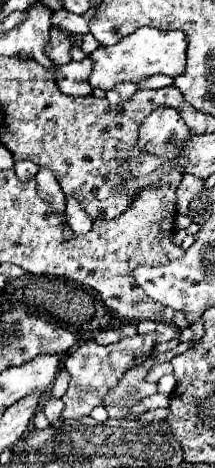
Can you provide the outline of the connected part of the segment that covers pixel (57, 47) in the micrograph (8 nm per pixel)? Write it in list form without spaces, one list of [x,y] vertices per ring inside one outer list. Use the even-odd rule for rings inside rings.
[[[52,27],[52,29],[50,29],[50,43],[48,43],[48,47],[46,47],[48,57],[50,57],[54,63],[58,63],[58,65],[70,63],[70,61],[72,61],[70,49],[72,49],[72,43],[70,43],[70,39],[68,39],[68,33],[62,31],[62,29],[58,29],[58,27]]]

